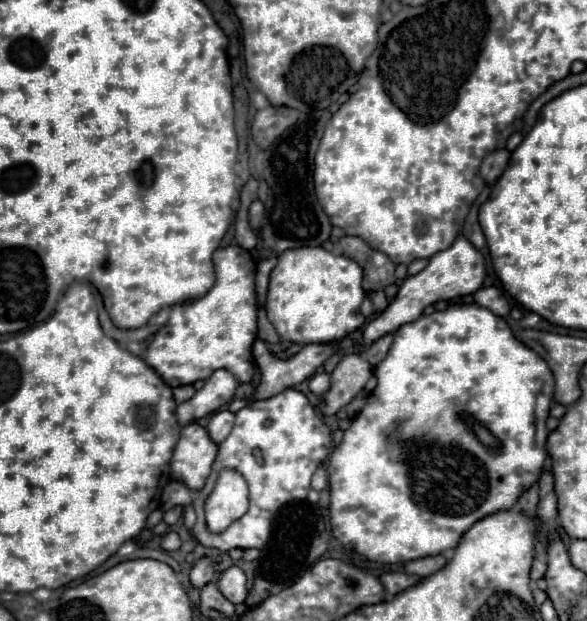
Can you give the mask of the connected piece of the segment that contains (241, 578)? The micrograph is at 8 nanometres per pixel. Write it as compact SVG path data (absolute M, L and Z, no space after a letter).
M230 566L218 578L218 590L232 604L242 604L246 600L246 596L248 596L248 586L246 584L248 584L246 574L238 566Z

